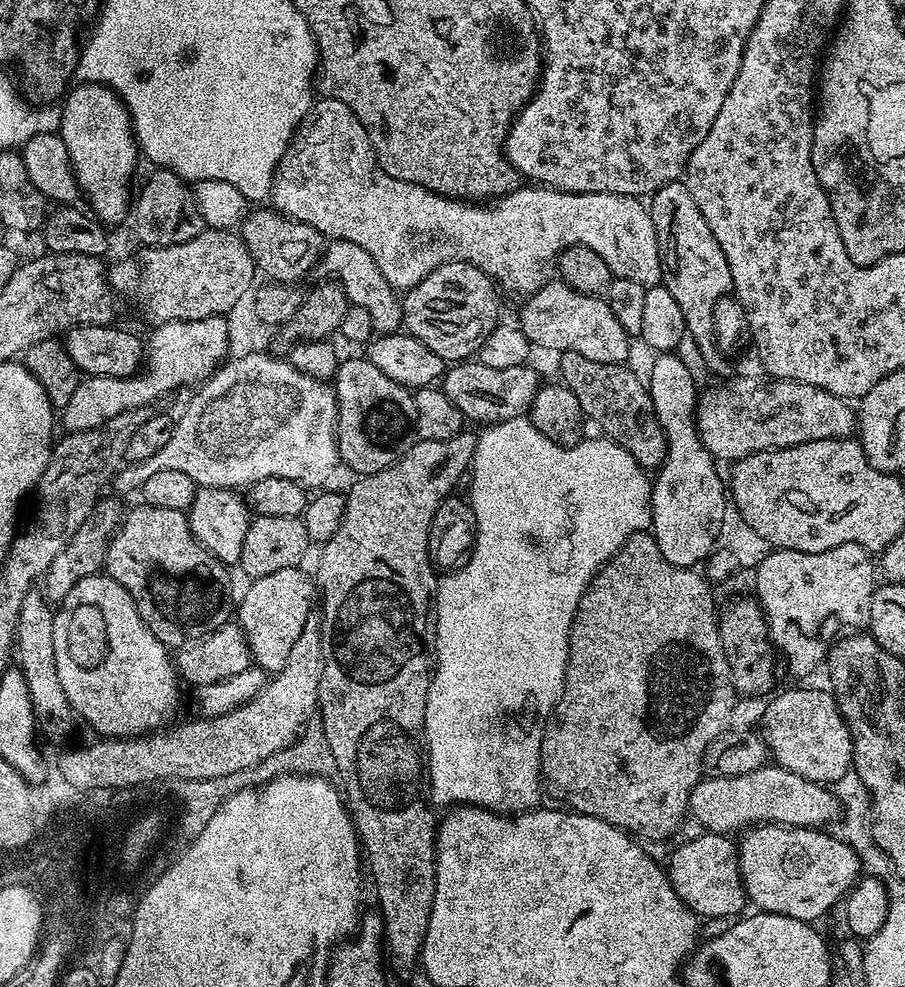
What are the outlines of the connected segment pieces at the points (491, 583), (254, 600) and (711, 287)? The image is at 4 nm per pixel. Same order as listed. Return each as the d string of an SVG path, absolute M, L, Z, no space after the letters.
M528 416L510 418L501 424L489 424L477 435L476 449L470 465L470 480L472 476L470 503L476 519L476 547L472 549L471 558L462 567L453 568L439 577L434 597L436 646L424 723L424 742L428 753L428 787L433 805L473 804L476 808L488 808L501 814L519 814L535 809L541 803L540 751L544 725L548 723L548 717L555 710L564 689L564 675L568 665L568 639L576 607L592 577L600 571L600 567L635 532L645 531L652 522L652 480L649 473L629 452L622 450L622 446L607 438L599 439L585 438L574 446L564 448L561 444L550 442L546 434L542 434L532 425Z
M297 566L286 570L274 570L274 574L257 576L238 600L238 623L246 634L252 651L255 667L263 668L265 673L275 674L286 666L290 649L298 642L298 634L314 612L314 580Z
M673 182L653 192L650 211L654 234L658 238L663 286L670 290L670 295L682 309L687 335L696 339L696 348L700 351L701 358L708 363L709 370L724 372L728 368L724 361L725 353L718 347L713 336L714 306L718 306L718 302L732 292L732 275L726 254L722 254L722 246L718 246L718 238L714 238L714 230L706 226L702 210L698 210L694 198L689 196L683 183Z

